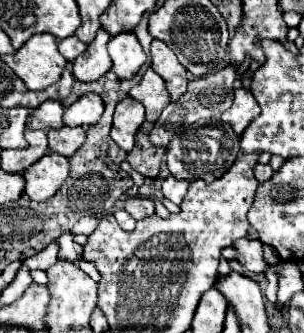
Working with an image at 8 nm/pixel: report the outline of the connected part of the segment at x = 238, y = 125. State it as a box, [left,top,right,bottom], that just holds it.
[221,89,261,135]

